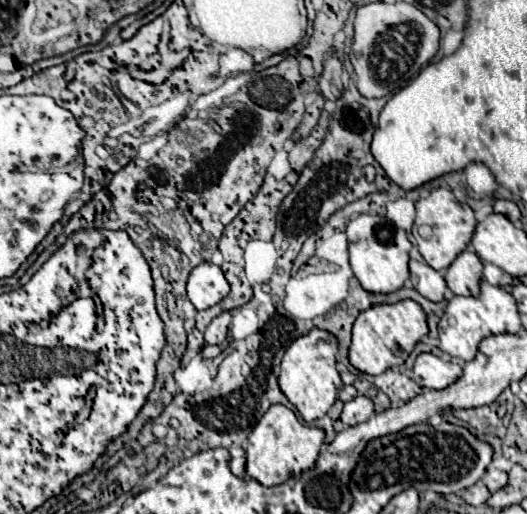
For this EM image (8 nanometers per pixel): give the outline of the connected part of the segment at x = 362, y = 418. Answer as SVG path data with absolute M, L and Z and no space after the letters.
M356 396L354 400L344 404L342 422L344 422L344 426L354 426L360 422L366 422L372 416L372 412L374 412L372 400L366 396Z

